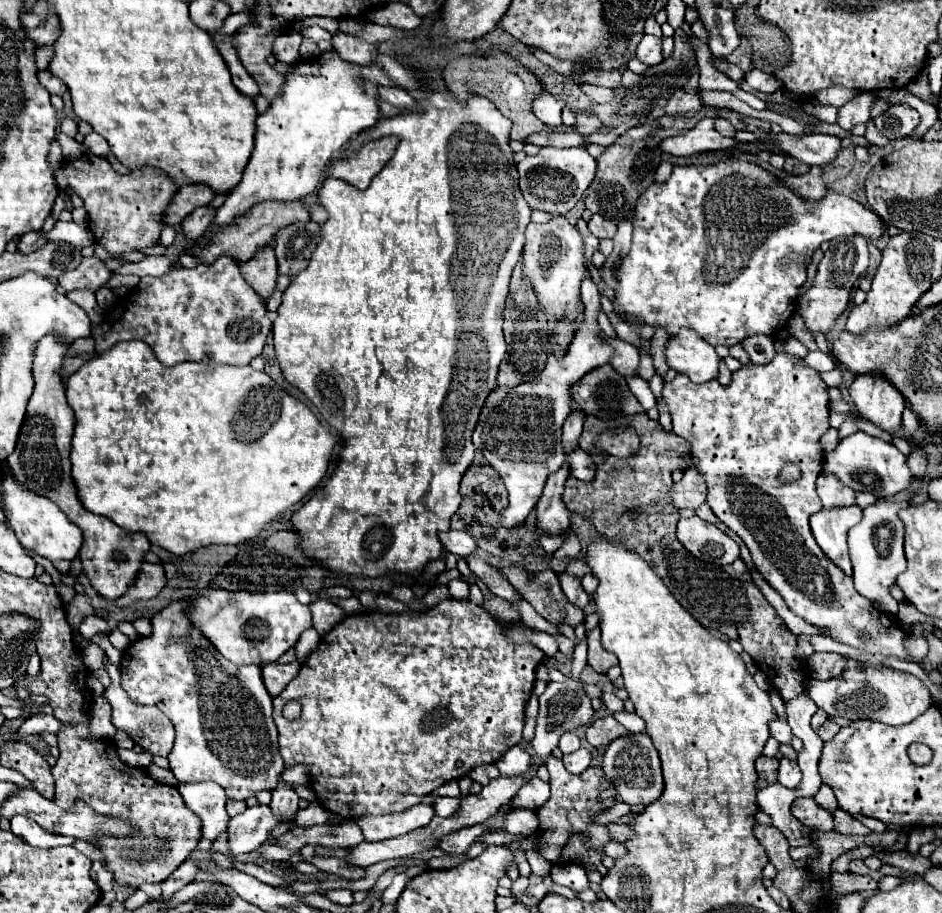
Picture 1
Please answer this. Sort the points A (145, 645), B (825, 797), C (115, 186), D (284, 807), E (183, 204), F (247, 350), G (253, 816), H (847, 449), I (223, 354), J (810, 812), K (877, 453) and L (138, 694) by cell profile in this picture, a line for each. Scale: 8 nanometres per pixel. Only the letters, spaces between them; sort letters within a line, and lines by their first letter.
A L
B
C
D
E
F I
G
H K
J

